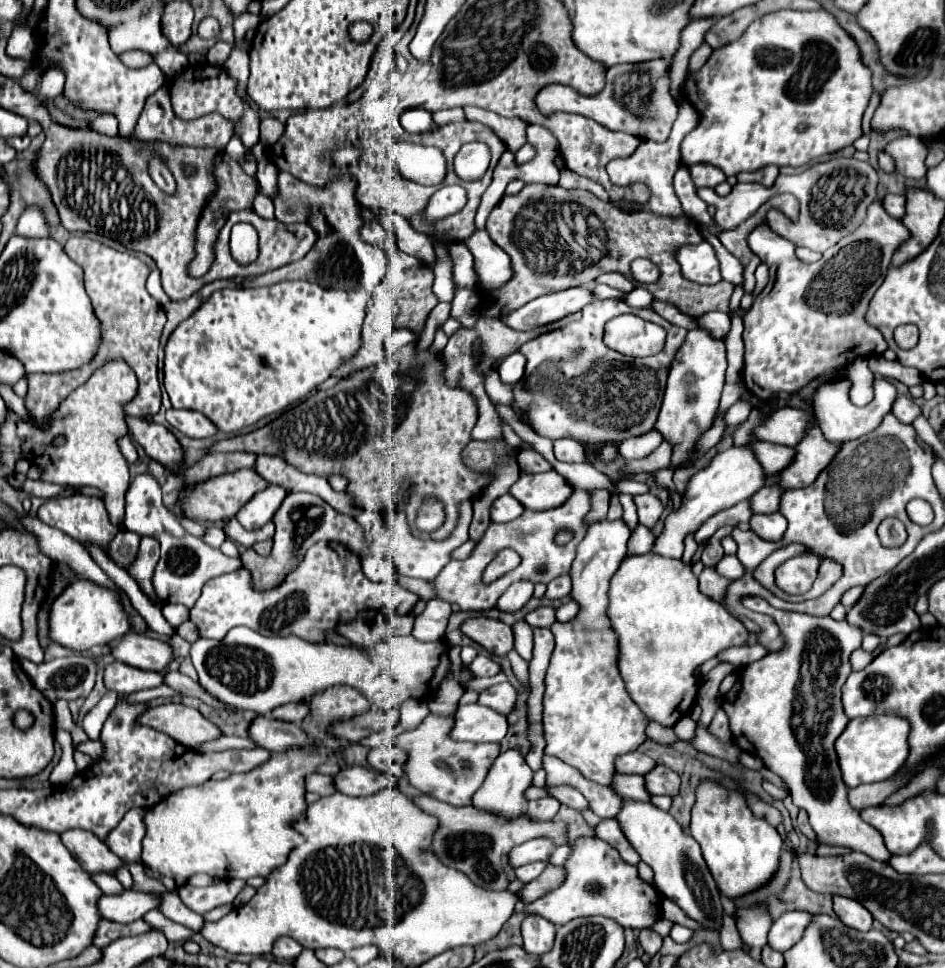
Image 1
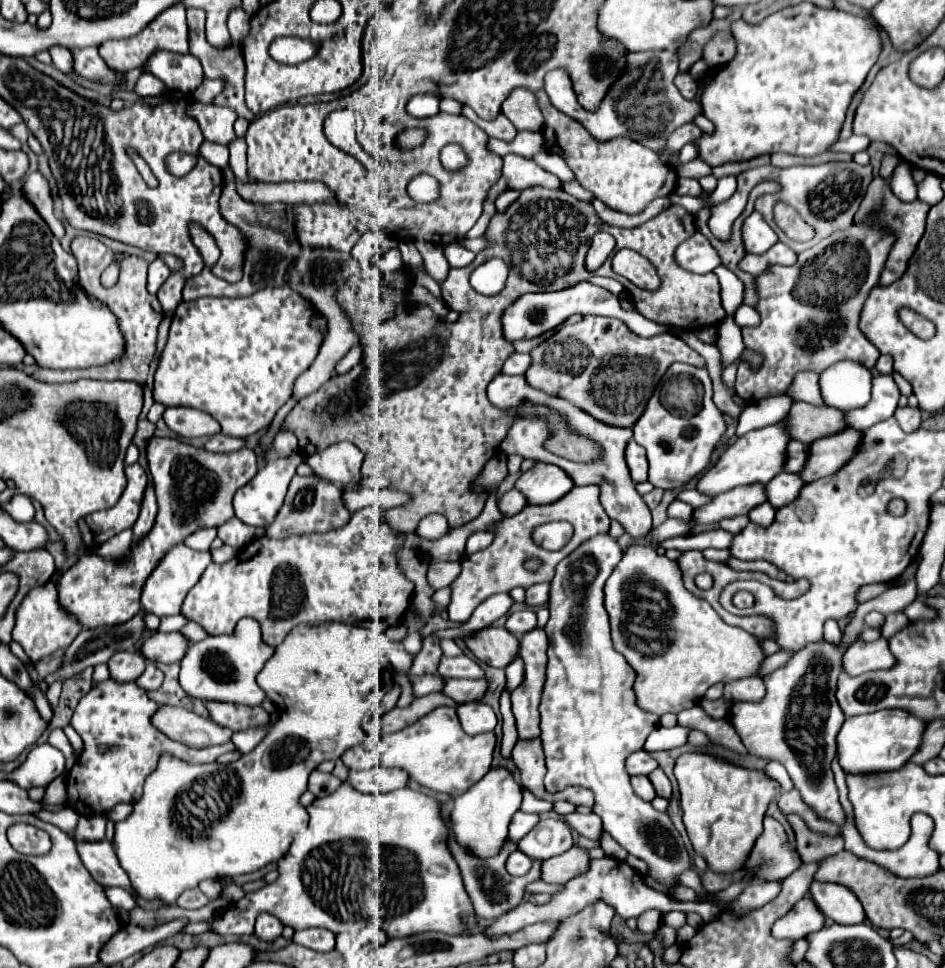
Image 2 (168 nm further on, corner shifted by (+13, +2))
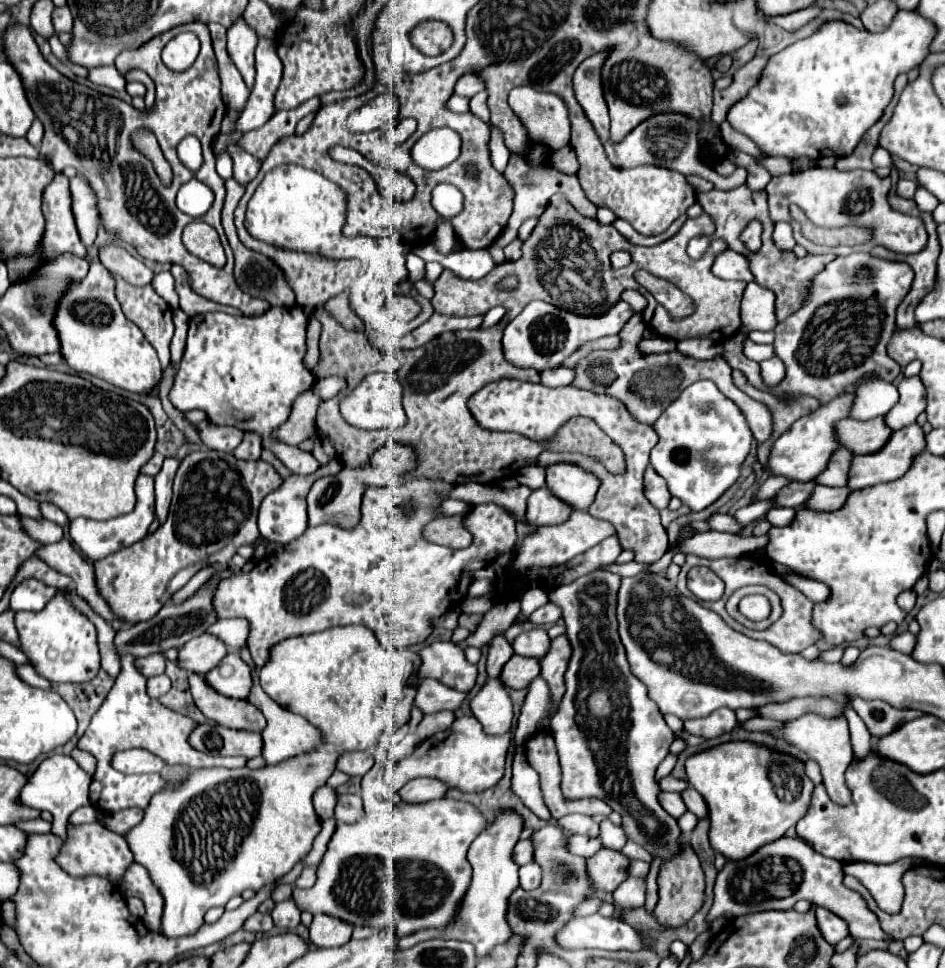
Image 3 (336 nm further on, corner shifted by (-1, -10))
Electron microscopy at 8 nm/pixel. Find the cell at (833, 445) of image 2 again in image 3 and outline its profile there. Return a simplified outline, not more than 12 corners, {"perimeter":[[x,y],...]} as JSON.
{"perimeter":[[918,423],[872,455],[856,455],[848,487],[894,481],[926,449]]}

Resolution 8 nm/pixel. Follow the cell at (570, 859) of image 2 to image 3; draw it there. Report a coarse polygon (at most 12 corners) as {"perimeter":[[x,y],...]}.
{"perimeter":[[616,849],[588,859],[596,889],[612,893],[628,879],[630,859]]}

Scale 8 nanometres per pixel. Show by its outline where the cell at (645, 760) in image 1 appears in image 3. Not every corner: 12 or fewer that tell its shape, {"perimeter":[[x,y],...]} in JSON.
{"perimeter":[[668,775],[660,781],[662,791],[688,789],[688,781]]}

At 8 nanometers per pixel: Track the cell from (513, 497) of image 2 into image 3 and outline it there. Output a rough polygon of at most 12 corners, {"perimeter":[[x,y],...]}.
{"perimeter":[[548,487],[528,497],[532,525],[560,525],[574,509]]}

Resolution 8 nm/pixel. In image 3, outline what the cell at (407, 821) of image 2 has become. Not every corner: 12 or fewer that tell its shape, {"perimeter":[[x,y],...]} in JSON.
{"perimeter":[[362,777],[298,907],[398,937],[446,927],[486,817]]}

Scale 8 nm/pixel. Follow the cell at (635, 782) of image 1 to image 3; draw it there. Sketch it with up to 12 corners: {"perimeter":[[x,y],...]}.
{"perimeter":[[660,793],[660,805],[680,817],[688,811],[680,793]]}

